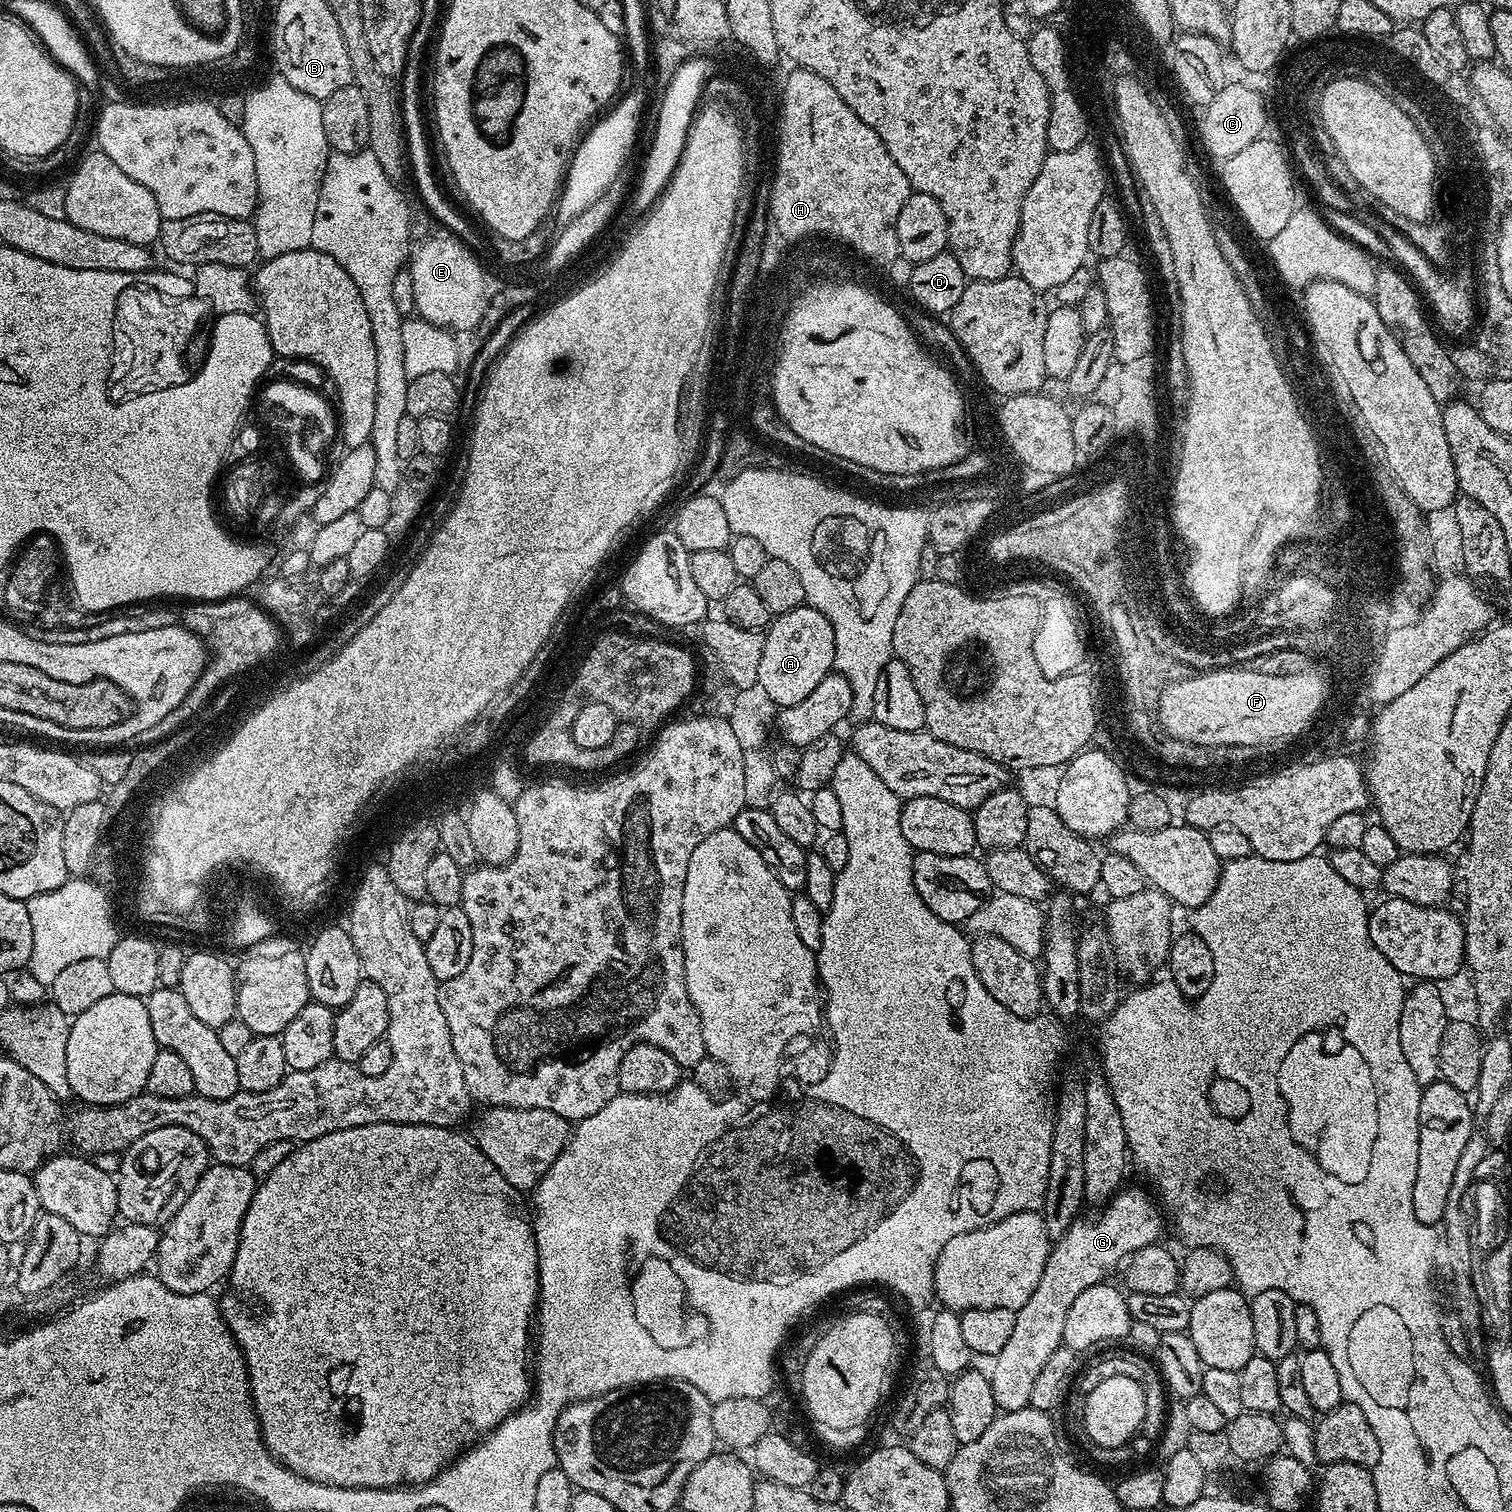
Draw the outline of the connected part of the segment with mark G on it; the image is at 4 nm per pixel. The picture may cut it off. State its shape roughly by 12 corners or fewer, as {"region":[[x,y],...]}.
{"region":[[1117,1191],[1049,1247],[991,1361],[997,1409],[1029,1407],[1066,1314],[1163,1224]]}

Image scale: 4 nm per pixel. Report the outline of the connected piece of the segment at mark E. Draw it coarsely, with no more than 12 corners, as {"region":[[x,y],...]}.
{"region":[[432,242],[408,264],[416,310],[437,326],[484,310],[467,243]]}

